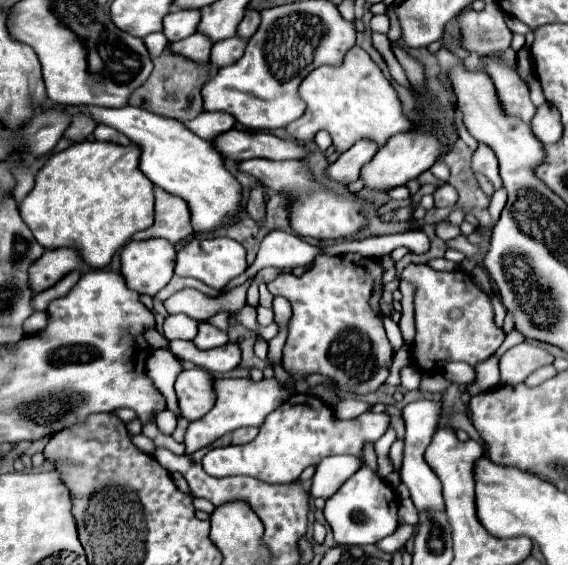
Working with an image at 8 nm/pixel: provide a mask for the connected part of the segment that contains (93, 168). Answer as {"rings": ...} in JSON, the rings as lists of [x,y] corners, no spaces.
{"rings":[[[85,140],[47,158],[45,166],[37,172],[33,190],[23,198],[19,212],[43,248],[69,246],[79,252],[89,268],[105,268],[113,254],[123,248],[135,232],[153,224],[153,184],[139,172],[139,148],[135,144],[117,146]]]}

